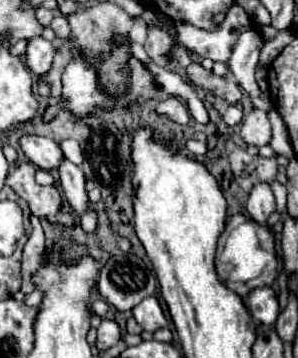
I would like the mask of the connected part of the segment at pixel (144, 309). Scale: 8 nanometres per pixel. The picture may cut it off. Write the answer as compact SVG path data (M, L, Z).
M156 296L144 298L144 300L132 310L132 316L134 316L136 322L138 322L144 330L148 330L148 332L154 332L154 330L158 330L158 328L168 326L168 320L166 320L166 316L164 316L164 312L162 312Z

